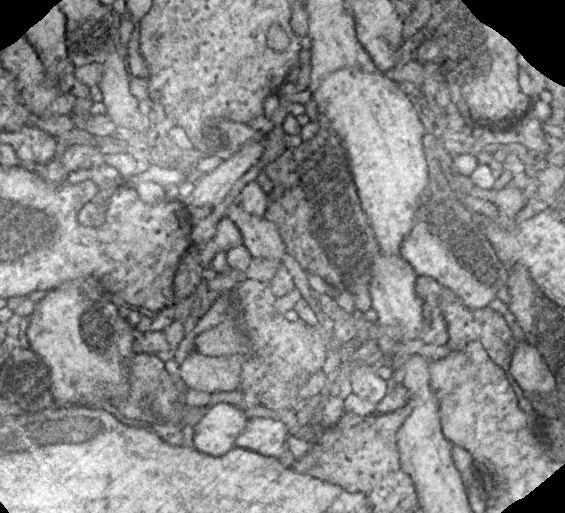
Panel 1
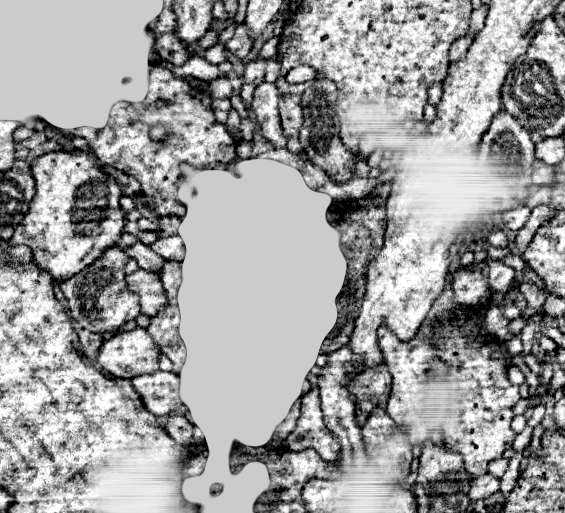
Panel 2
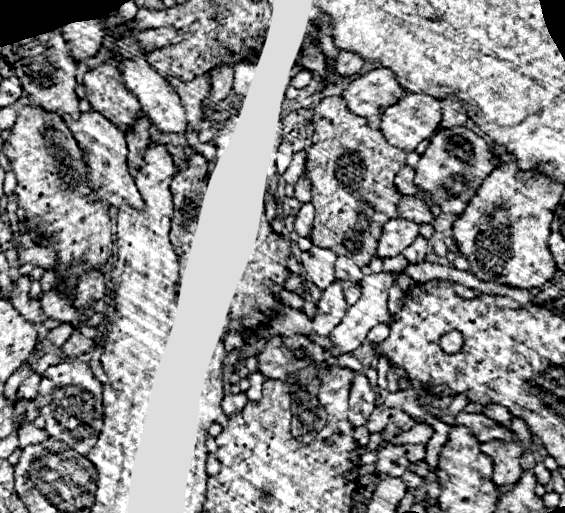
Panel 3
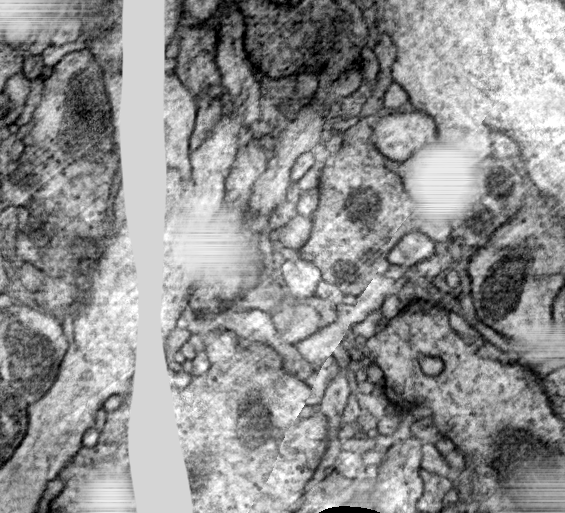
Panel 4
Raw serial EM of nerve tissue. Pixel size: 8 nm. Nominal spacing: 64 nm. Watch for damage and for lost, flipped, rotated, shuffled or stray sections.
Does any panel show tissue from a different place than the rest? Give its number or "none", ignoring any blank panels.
none

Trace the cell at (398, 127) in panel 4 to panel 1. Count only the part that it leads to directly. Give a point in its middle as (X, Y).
(267, 435)

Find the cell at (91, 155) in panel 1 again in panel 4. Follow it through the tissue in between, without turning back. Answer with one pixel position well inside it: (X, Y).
(432, 460)

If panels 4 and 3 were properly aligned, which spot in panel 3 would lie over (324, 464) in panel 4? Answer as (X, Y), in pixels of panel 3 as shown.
(362, 472)

